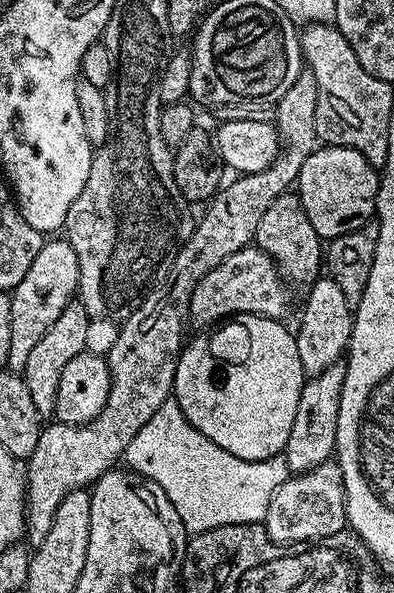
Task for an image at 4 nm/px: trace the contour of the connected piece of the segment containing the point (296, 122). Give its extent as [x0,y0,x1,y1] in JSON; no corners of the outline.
[26,68,318,547]

